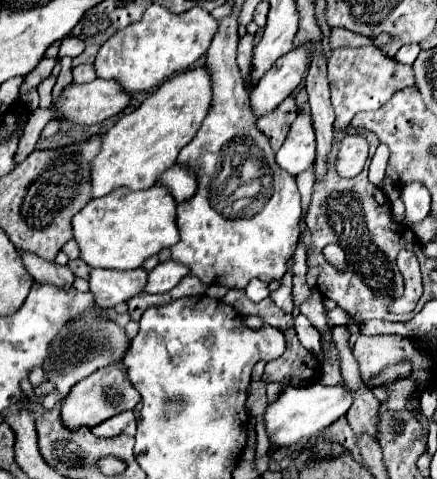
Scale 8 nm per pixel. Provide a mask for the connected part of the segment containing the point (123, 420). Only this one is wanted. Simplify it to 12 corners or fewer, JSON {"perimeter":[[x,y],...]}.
{"perimeter":[[122,412],[94,426],[96,436],[134,436],[134,412]]}

